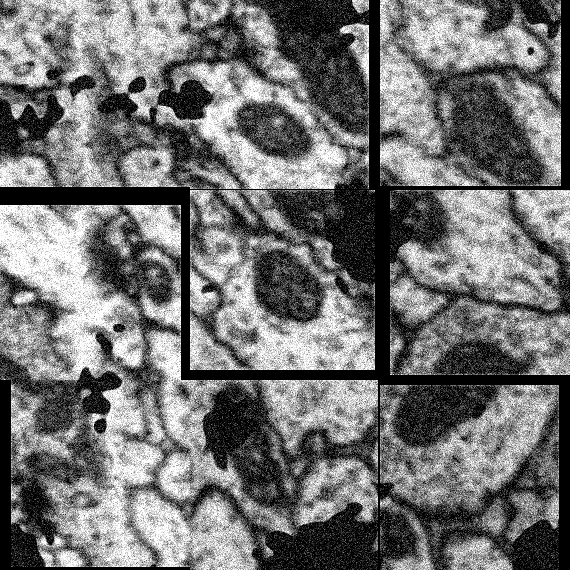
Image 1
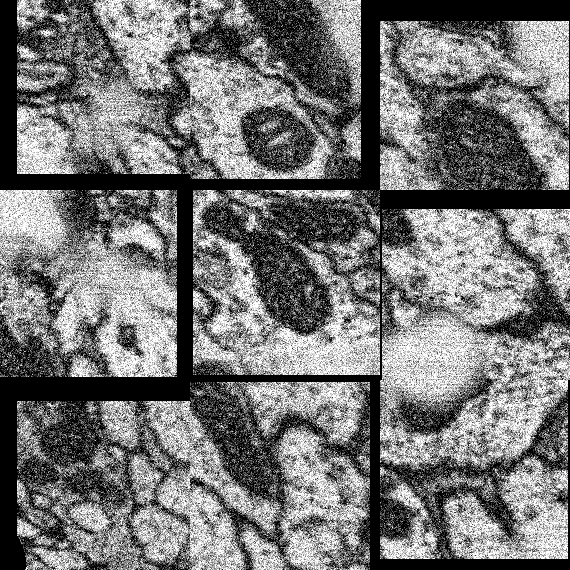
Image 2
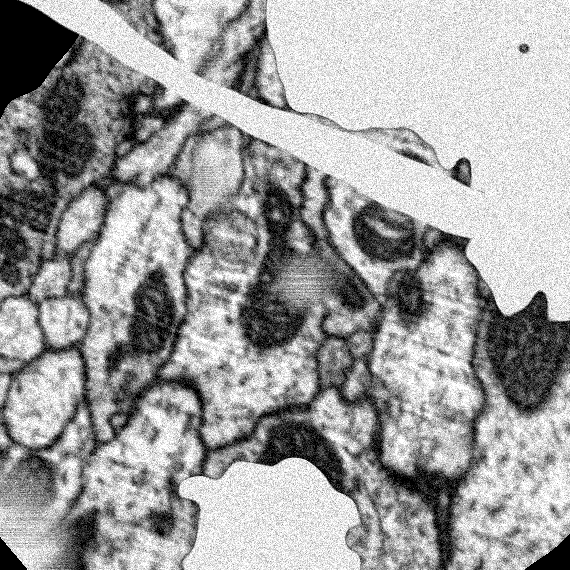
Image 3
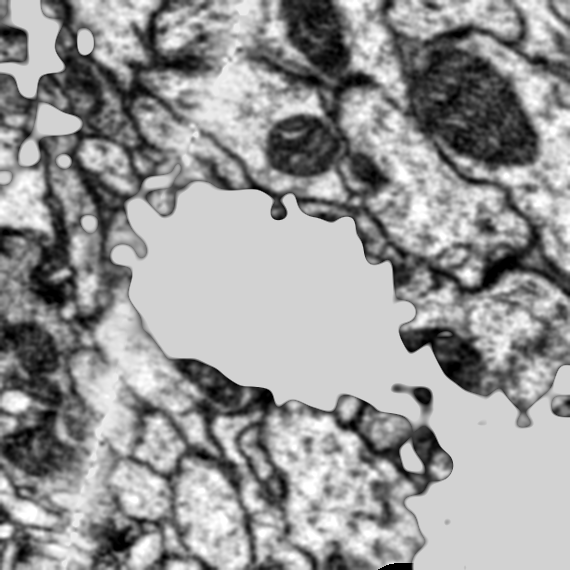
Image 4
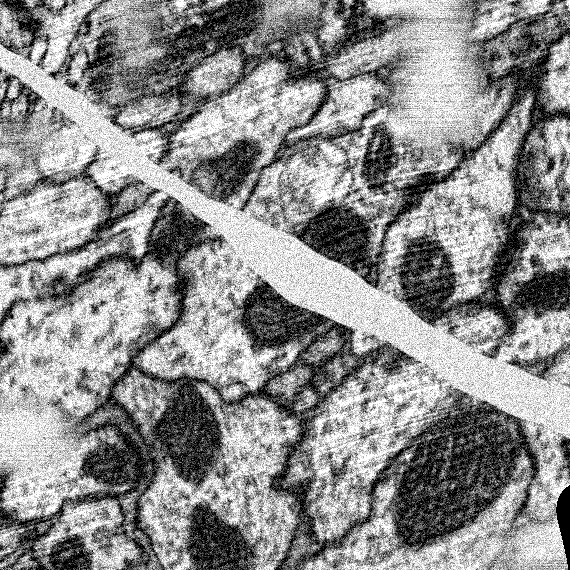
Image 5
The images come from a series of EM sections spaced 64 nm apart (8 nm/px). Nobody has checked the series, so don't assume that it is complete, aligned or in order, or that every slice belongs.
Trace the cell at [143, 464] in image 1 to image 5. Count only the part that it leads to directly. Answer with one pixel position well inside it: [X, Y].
[152, 111]

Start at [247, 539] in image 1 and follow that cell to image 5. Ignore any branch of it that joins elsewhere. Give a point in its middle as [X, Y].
[49, 220]

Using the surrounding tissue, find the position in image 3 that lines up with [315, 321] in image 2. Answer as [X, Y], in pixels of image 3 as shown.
[262, 349]

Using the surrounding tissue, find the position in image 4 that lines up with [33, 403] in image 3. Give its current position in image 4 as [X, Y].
[213, 537]

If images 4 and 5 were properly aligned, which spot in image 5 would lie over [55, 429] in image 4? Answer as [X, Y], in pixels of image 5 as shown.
[152, 49]

